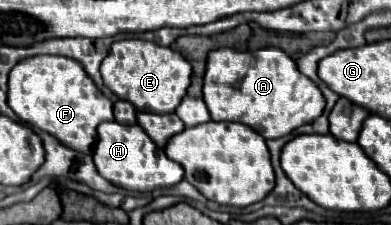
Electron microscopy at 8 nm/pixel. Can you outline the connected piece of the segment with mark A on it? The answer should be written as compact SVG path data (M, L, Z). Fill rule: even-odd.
M233 48L211 50L203 100L211 112L211 120L241 122L265 140L287 136L291 130L319 118L325 108L325 98L315 82L305 78L295 62L279 48L261 48L255 52L239 52Z

